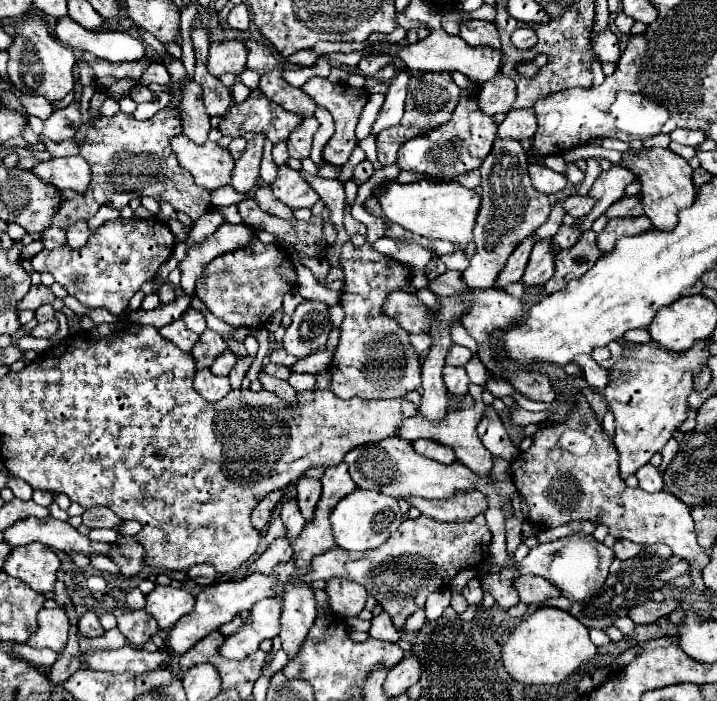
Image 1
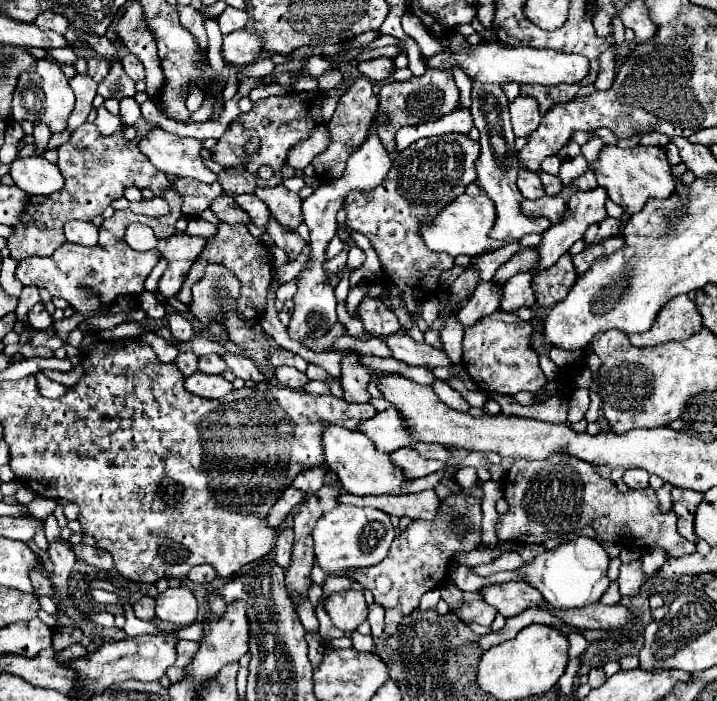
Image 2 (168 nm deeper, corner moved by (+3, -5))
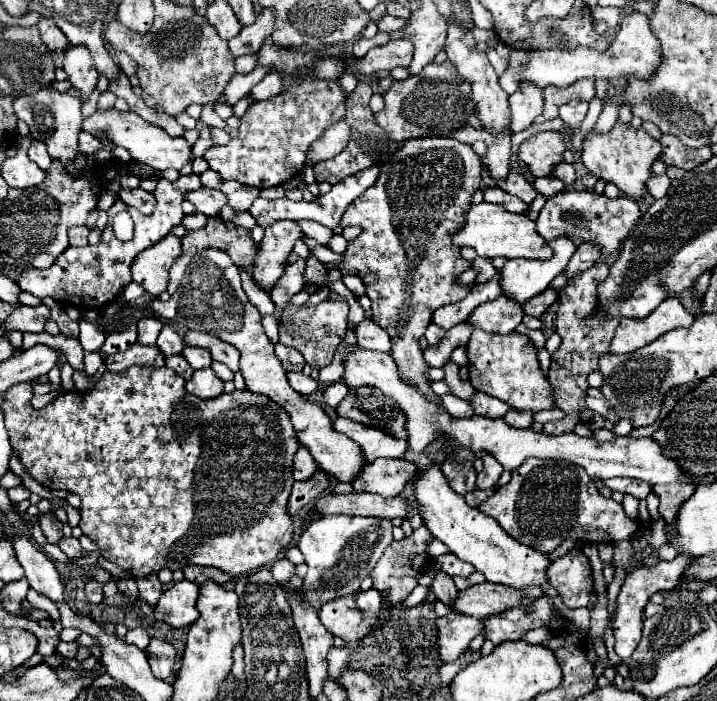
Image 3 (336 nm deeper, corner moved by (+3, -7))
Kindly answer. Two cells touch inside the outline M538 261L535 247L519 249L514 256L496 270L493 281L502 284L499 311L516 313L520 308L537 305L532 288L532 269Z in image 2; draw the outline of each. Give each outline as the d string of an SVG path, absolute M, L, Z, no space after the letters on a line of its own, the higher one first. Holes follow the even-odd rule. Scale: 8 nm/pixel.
M535 247L519 249L514 256L496 270L493 281L497 284L506 283L508 279L518 273L532 271L538 261L538 252Z
M527 271L515 274L502 284L499 311L516 313L520 308L532 308L537 305L532 288L533 273Z

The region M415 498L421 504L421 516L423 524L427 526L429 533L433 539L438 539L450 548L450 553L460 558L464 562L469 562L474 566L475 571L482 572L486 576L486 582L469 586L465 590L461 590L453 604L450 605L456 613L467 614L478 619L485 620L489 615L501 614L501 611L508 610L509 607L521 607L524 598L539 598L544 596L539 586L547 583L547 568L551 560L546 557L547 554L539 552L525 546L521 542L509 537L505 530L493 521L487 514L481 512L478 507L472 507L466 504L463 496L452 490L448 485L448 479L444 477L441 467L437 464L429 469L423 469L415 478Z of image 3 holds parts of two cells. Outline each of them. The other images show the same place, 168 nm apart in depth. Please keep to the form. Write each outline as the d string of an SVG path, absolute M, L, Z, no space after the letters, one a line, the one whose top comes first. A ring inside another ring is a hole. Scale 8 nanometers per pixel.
M437 464L429 469L423 469L415 478L415 498L421 504L421 516L423 524L427 526L433 539L438 539L450 548L450 553L460 558L464 562L469 562L474 566L475 571L482 572L486 576L486 581L493 582L496 585L511 586L513 589L527 589L527 587L539 587L547 583L547 568L551 560L546 557L547 554L539 552L525 546L521 542L509 537L505 530L493 521L487 514L481 512L478 507L472 507L466 504L463 496L452 490L448 485L448 479L444 477L441 467Z
M486 581L461 590L450 608L456 610L456 613L485 620L489 615L501 614L501 611L508 610L509 607L521 607L524 598L535 599L542 596L544 594L539 587L513 589L511 586Z

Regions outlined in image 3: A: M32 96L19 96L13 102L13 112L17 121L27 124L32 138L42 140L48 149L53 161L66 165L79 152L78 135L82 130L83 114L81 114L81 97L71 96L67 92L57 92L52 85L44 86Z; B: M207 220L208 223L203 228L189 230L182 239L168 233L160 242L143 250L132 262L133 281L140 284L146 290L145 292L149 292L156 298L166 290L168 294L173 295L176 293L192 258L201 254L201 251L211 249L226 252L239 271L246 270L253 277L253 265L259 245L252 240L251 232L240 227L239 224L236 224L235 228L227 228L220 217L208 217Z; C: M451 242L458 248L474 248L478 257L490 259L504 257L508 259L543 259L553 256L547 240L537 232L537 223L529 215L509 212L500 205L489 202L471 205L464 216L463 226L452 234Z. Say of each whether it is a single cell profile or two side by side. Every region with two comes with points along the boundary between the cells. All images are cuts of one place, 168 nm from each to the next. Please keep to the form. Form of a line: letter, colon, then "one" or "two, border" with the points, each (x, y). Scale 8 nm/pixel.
A: one
B: two, border (181, 239), (180, 253), (168, 268), (167, 289)
C: one

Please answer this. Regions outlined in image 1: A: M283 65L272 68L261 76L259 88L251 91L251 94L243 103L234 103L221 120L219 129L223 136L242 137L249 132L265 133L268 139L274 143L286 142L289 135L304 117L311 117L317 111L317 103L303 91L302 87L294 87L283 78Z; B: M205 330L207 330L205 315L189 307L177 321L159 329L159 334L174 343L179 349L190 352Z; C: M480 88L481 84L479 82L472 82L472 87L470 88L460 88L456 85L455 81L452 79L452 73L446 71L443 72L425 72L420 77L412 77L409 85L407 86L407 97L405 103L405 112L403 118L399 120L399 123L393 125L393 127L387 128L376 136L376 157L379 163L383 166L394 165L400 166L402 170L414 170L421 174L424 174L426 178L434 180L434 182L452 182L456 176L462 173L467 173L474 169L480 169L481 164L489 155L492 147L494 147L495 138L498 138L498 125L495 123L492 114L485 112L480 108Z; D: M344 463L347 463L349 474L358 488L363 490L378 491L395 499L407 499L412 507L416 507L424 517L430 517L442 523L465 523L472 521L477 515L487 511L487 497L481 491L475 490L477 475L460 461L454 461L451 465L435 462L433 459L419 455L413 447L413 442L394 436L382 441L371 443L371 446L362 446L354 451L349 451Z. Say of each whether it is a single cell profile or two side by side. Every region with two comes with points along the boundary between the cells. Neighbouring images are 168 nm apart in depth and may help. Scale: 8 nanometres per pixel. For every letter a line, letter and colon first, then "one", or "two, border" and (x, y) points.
A: two, border (260, 88), (270, 100), (303, 117)
B: two, border (179, 318), (188, 328), (199, 335)
C: two, border (460, 88), (458, 101), (450, 118), (428, 133), (409, 138), (398, 149), (396, 163)
D: two, border (474, 490), (468, 493), (459, 493), (455, 497), (450, 498), (410, 497), (407, 499)

